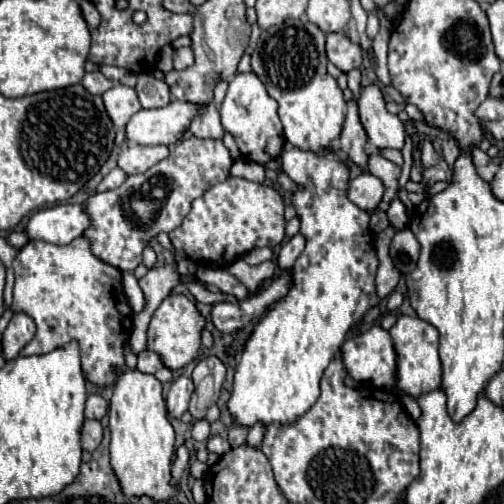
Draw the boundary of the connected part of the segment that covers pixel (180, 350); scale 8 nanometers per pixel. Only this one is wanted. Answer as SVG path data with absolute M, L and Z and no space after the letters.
M184 295L166 297L150 319L148 351L154 351L156 355L160 355L164 367L168 367L170 371L178 371L184 365L188 365L190 361L194 361L194 357L198 355L200 331L202 329L204 329L204 319L196 311L192 301L188 301Z

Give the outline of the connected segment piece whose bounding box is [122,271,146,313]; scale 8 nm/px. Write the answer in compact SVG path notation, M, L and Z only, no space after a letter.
M124 271L122 275L124 275L124 279L122 279L122 285L124 285L126 299L128 299L130 307L132 307L132 311L134 311L134 313L140 313L140 311L146 307L144 293L142 293L142 289L138 287L138 281L136 281L136 277L134 277L132 273Z

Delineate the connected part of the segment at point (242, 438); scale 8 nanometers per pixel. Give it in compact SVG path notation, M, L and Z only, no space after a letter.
M232 425L232 427L230 427L230 431L228 431L228 443L230 443L234 449L236 449L236 447L240 447L240 445L246 445L246 435L248 435L246 427Z

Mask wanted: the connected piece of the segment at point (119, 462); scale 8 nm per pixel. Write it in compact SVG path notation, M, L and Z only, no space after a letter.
M126 369L112 387L110 401L110 461L120 481L122 493L128 497L150 497L152 501L168 503L178 495L172 485L172 455L174 455L174 429L168 421L166 405L162 399L162 383L154 375Z

